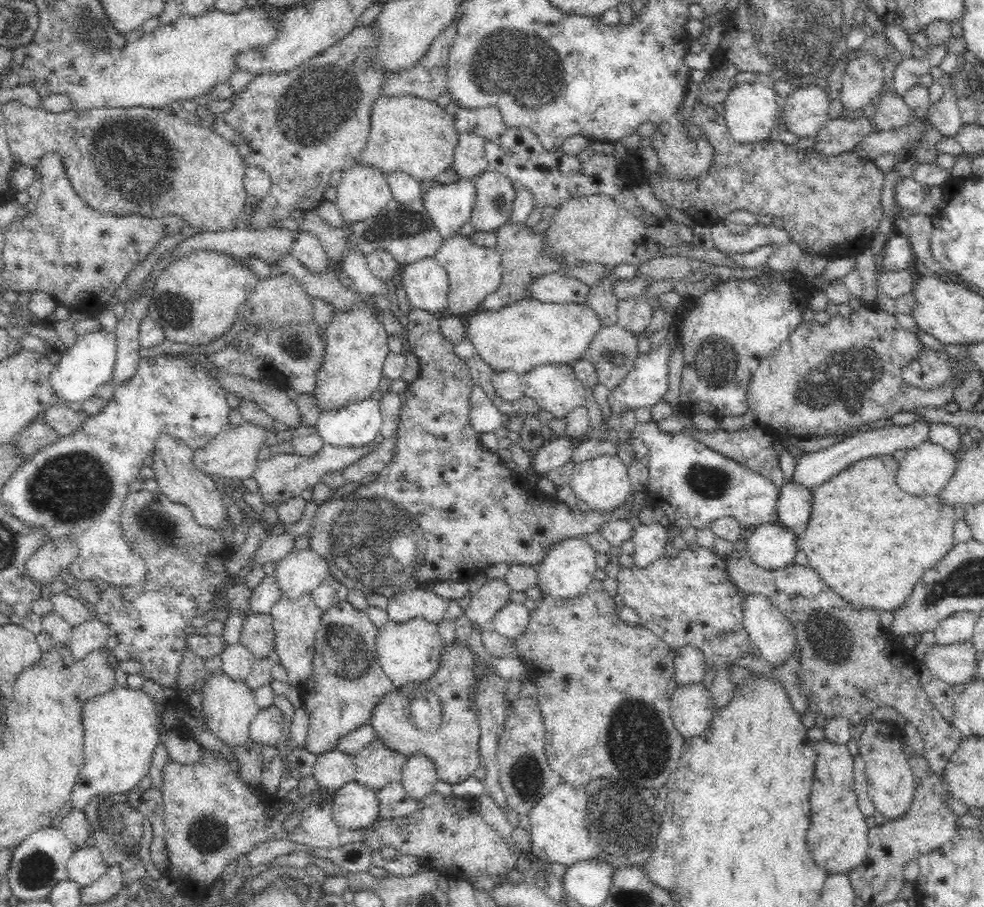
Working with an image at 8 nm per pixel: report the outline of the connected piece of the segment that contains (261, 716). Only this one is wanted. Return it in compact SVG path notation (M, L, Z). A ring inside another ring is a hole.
M275 705L260 708L250 722L249 738L258 743L276 745L282 736L284 714Z

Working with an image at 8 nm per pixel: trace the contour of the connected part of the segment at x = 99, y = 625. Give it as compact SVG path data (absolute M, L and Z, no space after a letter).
M92 614L86 622L73 627L69 638L70 652L76 660L82 660L90 652L107 646L107 640L106 625L95 614Z

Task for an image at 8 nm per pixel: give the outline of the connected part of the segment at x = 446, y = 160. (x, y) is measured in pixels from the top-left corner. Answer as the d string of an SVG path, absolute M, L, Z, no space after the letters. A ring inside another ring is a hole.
M410 94L379 95L372 105L370 118L367 145L358 156L358 164L379 168L386 175L401 170L418 181L434 181L452 164L459 133L453 127L454 116L448 115L436 101Z

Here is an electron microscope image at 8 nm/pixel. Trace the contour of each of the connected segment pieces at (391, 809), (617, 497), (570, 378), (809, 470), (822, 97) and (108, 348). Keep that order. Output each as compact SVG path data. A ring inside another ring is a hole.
M401 781L387 784L376 791L378 819L397 819L398 817L408 816L417 809L418 800L406 792Z
M598 456L591 460L584 460L575 464L571 479L571 488L576 497L584 500L590 510L608 512L620 508L622 502L627 500L631 492L631 482L628 468L624 466L619 457Z
M542 364L519 375L525 395L554 418L565 418L574 408L586 406L584 386L569 364Z
M914 422L909 426L895 426L884 427L877 430L868 430L867 432L861 432L856 436L850 436L842 442L838 442L826 450L820 450L818 452L806 453L798 459L798 464L794 468L794 474L791 477L792 481L796 484L801 484L810 490L818 488L820 484L828 482L830 478L836 476L854 464L858 460L864 458L871 458L872 456L881 456L884 454L891 454L895 450L900 449L912 449L925 442L928 438L928 432L930 432L930 423Z
M818 85L794 88L785 98L782 121L799 138L815 137L829 118L827 93Z
M102 328L96 332L78 335L75 343L62 349L60 360L50 373L50 386L54 396L68 403L82 403L95 396L98 386L112 383L116 358L117 338L115 333L106 333Z

